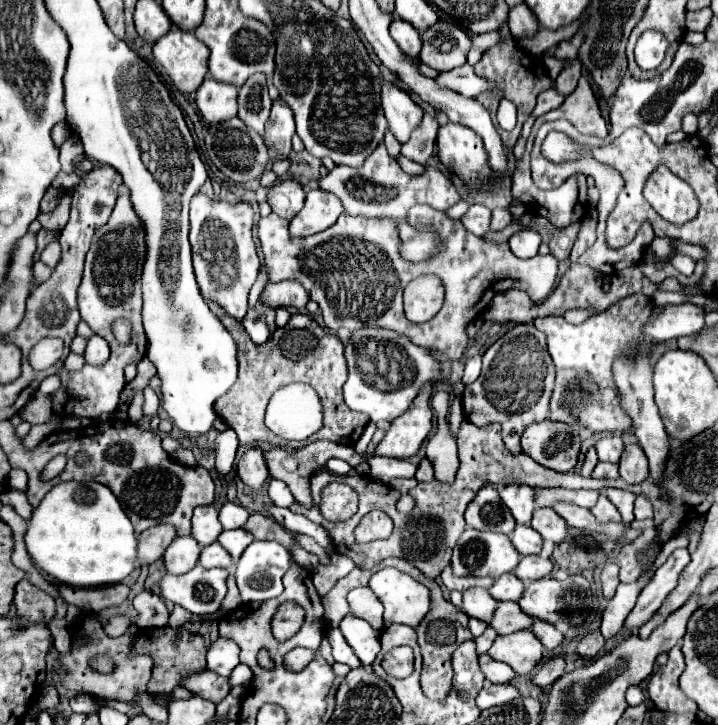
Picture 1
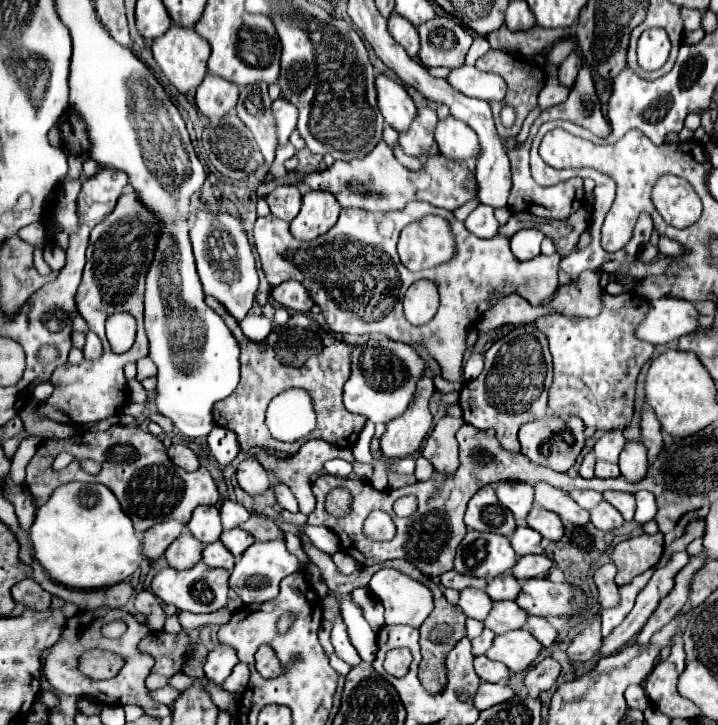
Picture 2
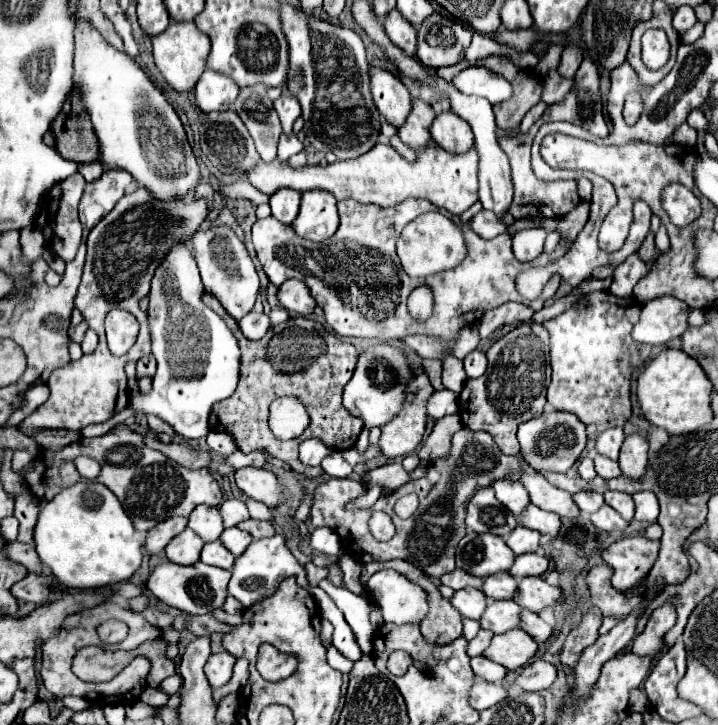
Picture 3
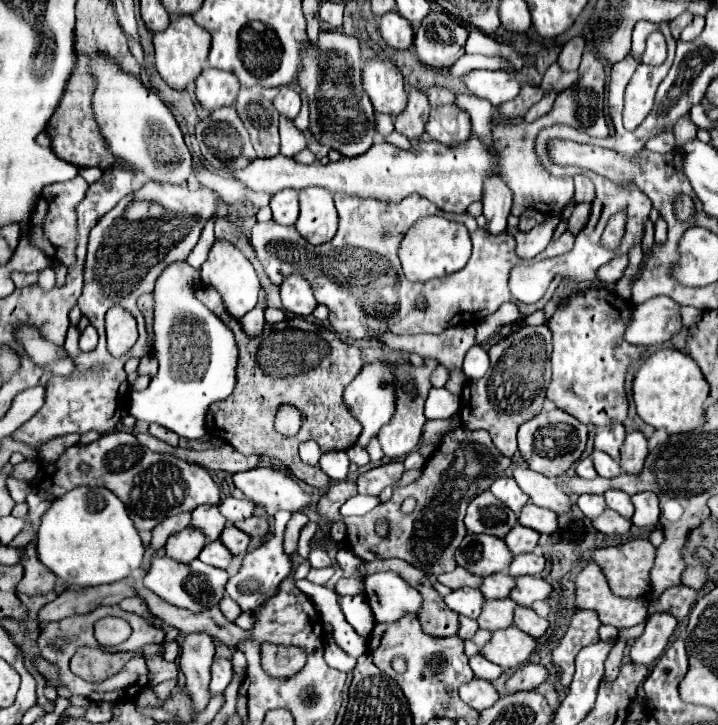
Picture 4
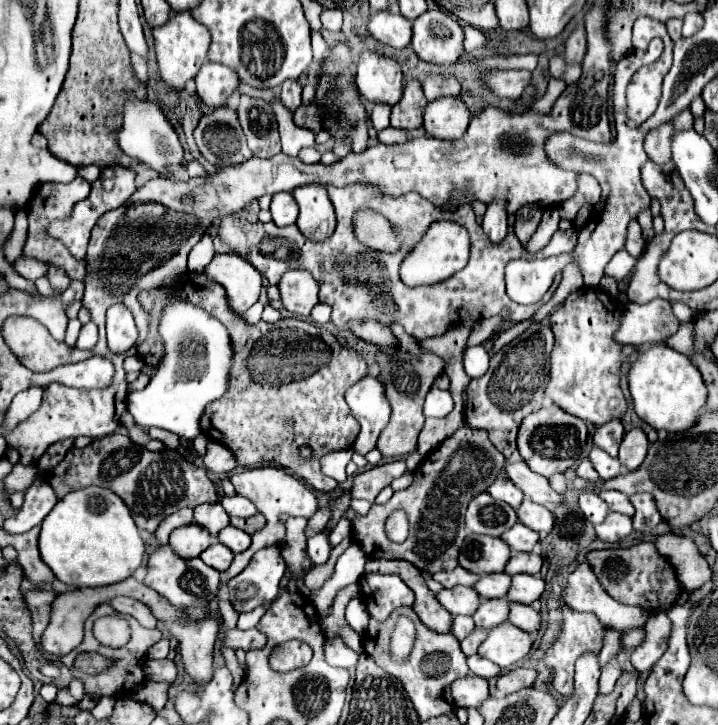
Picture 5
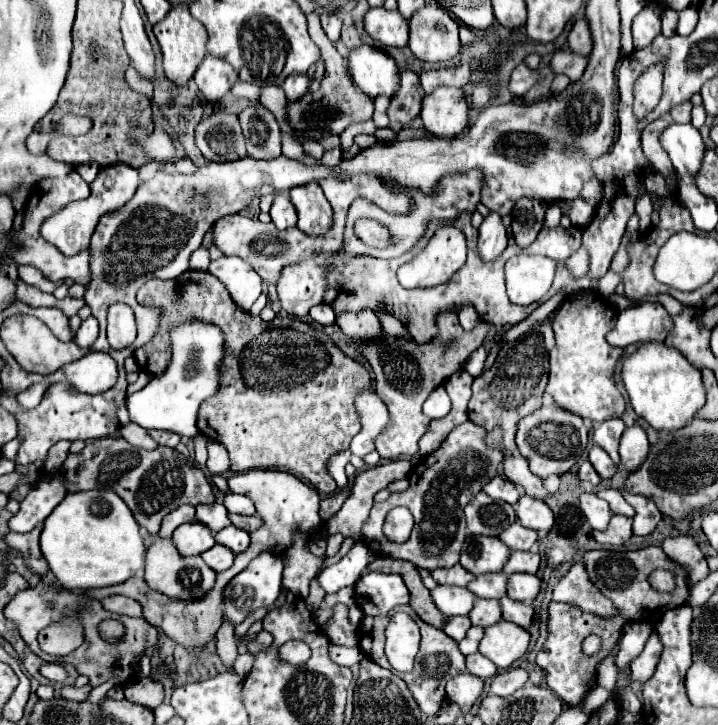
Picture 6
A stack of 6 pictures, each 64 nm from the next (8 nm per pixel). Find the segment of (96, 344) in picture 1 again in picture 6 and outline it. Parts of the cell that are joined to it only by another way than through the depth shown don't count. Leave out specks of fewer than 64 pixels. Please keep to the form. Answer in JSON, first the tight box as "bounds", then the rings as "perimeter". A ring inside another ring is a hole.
{"bounds":[74,316,98,348],"perimeter":[[[88,316],[86,320],[82,320],[74,342],[82,348],[90,348],[92,342],[96,340],[96,336],[98,336],[98,320],[94,316]]]}

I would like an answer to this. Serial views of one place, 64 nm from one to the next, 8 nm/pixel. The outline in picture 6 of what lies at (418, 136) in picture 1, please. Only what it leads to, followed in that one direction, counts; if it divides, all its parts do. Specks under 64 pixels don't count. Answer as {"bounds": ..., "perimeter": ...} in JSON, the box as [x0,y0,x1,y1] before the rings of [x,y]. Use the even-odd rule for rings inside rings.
{"bounds":[388,68,424,124],"perimeter":[[[404,68],[400,72],[398,90],[388,106],[388,118],[400,124],[412,124],[412,120],[420,114],[424,90],[420,86],[418,74]]]}

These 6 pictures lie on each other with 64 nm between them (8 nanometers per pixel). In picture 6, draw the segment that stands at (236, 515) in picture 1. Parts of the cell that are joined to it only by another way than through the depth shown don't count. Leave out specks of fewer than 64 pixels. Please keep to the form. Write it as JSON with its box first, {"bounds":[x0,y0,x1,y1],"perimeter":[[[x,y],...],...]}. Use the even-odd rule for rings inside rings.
{"bounds":[224,492,256,516],"perimeter":[[[228,492],[226,498],[224,498],[224,506],[226,506],[228,512],[246,514],[246,516],[256,514],[256,512],[254,512],[254,504],[252,504],[252,500],[250,500],[248,496],[244,496],[244,494],[232,494],[232,492]]]}

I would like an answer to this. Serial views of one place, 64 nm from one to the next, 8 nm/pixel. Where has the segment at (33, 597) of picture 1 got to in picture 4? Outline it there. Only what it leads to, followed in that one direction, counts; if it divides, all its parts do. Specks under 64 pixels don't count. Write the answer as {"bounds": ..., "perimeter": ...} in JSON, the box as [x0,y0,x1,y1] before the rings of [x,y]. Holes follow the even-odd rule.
{"bounds":[16,540,56,594],"perimeter":[[[32,540],[30,544],[22,548],[20,564],[24,566],[24,578],[20,580],[16,590],[26,592],[26,594],[46,594],[52,590],[56,576],[38,560],[38,552],[34,544],[36,542]]]}

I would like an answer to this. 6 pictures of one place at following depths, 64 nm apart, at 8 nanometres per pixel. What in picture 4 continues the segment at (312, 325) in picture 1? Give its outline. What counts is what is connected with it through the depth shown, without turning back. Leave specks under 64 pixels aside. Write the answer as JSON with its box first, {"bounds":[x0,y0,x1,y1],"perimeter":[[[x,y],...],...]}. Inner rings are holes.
{"bounds":[196,282,364,490],"perimeter":[[[198,282],[196,298],[212,310],[224,324],[234,332],[238,346],[238,368],[236,368],[236,388],[228,396],[228,400],[212,404],[210,412],[216,432],[220,432],[222,440],[228,442],[234,450],[244,456],[266,456],[280,460],[298,480],[326,490],[330,486],[330,478],[318,468],[302,464],[298,456],[298,444],[304,440],[314,440],[322,452],[330,450],[348,450],[360,436],[362,426],[348,412],[342,392],[356,378],[360,368],[364,366],[360,348],[344,344],[332,330],[328,328],[288,328],[288,324],[264,326],[260,336],[248,336],[240,322],[228,314],[224,308],[218,290]],[[280,406],[294,406],[302,412],[304,424],[300,432],[292,438],[280,436],[274,430],[274,416]]]}

